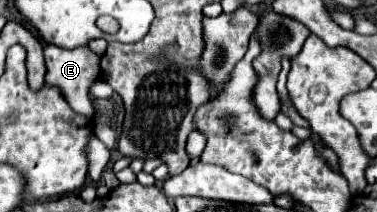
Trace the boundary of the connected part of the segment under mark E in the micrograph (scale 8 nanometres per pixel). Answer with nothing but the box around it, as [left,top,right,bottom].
[44,45,100,119]

